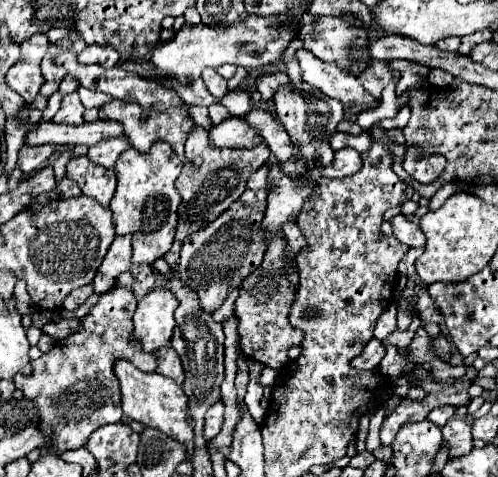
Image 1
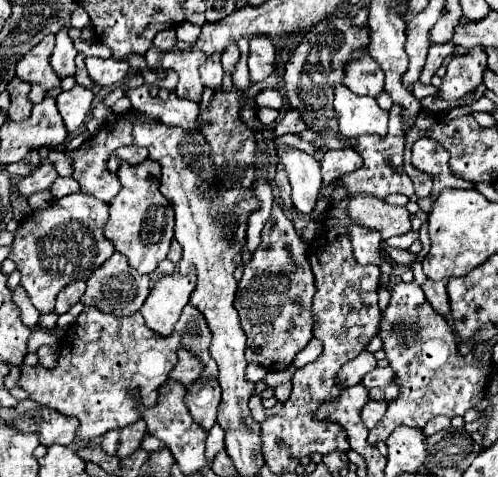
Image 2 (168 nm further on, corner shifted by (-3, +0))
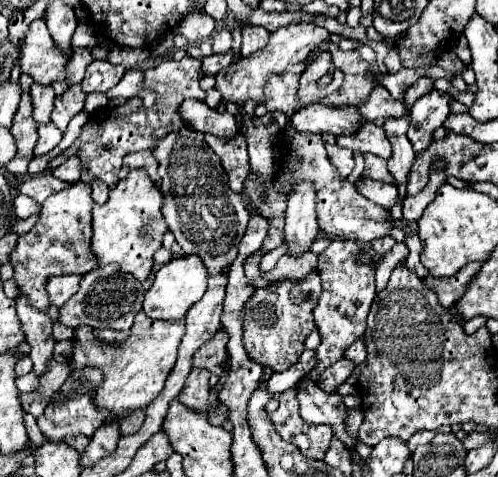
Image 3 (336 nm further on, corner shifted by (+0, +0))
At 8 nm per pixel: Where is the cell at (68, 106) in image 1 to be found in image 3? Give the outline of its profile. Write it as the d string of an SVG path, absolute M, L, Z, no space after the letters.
M78 84L70 86L62 96L56 96L52 110L52 122L56 124L56 128L60 128L62 132L66 130L72 116L76 116L84 108L84 98L86 94L80 90Z

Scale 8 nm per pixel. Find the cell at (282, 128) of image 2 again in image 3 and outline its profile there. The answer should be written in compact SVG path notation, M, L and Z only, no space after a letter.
M310 104L300 108L298 112L294 112L292 116L292 126L298 132L310 132L310 134L322 134L322 132L330 132L334 136L340 134L352 134L352 130L356 130L356 122L360 122L364 118L360 118L356 106L340 106L340 108L328 108L324 104Z

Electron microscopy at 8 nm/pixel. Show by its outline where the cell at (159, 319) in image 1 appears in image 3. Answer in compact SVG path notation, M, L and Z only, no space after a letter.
M196 256L174 258L156 272L152 286L144 296L142 310L152 320L182 320L186 316L188 308L196 300L202 298L202 294L206 290L206 280L208 280L208 274L204 270L204 264L200 262L200 258L196 258Z

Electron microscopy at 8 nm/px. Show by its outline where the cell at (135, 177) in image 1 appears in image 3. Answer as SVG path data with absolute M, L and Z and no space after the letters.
M144 168L130 170L128 176L112 188L108 202L102 206L96 204L92 210L92 250L98 258L98 266L116 262L120 270L130 272L138 280L146 280L152 272L152 256L162 246L162 236L168 232L160 206L162 194Z

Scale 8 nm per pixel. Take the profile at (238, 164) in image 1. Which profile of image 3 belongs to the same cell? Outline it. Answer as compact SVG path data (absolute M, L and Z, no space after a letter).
M290 24L286 28L278 28L276 32L270 34L270 42L266 48L258 50L256 54L238 60L236 64L230 64L228 68L220 70L220 74L216 76L216 86L214 90L218 90L222 94L220 104L244 104L246 100L254 100L258 104L266 102L266 94L264 94L264 84L272 78L272 76L280 76L286 72L288 66L300 64L308 58L308 54L326 38L330 36L330 32L326 28L320 28L316 24Z

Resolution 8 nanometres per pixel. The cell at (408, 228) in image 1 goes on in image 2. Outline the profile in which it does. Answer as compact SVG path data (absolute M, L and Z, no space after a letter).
M357 194L349 198L347 210L355 224L379 232L383 240L411 230L411 218L407 208L391 206L379 198L371 198L369 194Z

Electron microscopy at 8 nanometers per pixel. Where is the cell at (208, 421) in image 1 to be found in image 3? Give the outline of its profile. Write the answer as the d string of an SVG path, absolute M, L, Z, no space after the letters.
M192 368L178 400L194 412L206 412L210 406L210 374L208 374L208 370Z

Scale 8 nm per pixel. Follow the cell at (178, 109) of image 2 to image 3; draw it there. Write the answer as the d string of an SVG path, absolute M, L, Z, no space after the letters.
M184 100L180 104L180 118L186 126L198 130L198 132L210 132L220 138L230 138L232 134L238 132L236 120L232 114L224 112L220 114L218 110L212 110L200 100Z

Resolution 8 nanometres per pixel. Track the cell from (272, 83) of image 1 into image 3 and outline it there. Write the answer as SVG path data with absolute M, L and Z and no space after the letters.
M242 26L242 56L250 56L268 44L270 32L262 26Z

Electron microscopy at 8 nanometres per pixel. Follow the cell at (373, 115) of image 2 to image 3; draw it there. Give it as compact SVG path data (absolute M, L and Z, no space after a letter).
M368 120L360 122L360 128L352 136L338 136L336 142L344 148L360 150L362 154L372 152L382 158L388 158L388 154L392 154L392 148L384 134L384 128L378 128L374 122L368 122Z

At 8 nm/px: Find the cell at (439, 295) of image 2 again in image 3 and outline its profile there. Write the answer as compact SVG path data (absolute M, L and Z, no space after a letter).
M466 266L464 270L460 270L458 276L452 278L432 278L426 276L424 284L428 288L434 288L434 292L438 292L438 302L444 308L452 308L454 302L464 294L466 284L472 280L472 276L480 270L480 266Z

